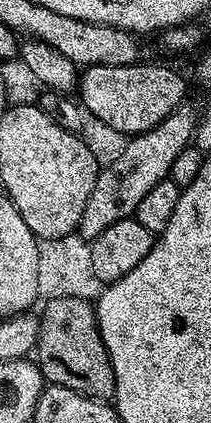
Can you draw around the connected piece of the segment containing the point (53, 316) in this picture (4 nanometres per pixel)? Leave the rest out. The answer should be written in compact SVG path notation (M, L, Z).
M63 297L43 304L39 321L37 363L47 384L60 384L84 396L111 398L115 394L115 375L105 342L95 317L95 305L85 298Z

